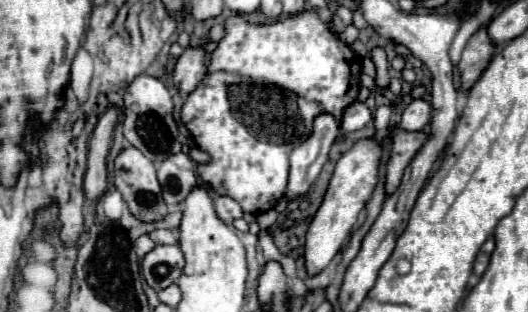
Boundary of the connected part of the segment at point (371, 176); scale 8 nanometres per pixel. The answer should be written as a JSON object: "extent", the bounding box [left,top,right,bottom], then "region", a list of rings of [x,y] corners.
{"extent":[305,139,381,277],"region":[[[361,139],[347,153],[343,153],[343,157],[337,161],[329,189],[323,197],[323,203],[317,209],[317,213],[309,225],[309,231],[305,235],[307,277],[315,277],[317,273],[321,273],[331,263],[335,253],[343,247],[343,243],[349,237],[349,233],[353,231],[353,227],[357,227],[361,211],[365,209],[365,203],[369,201],[369,197],[375,189],[375,183],[377,183],[379,159],[381,159],[381,147],[375,145],[373,139]]]}

